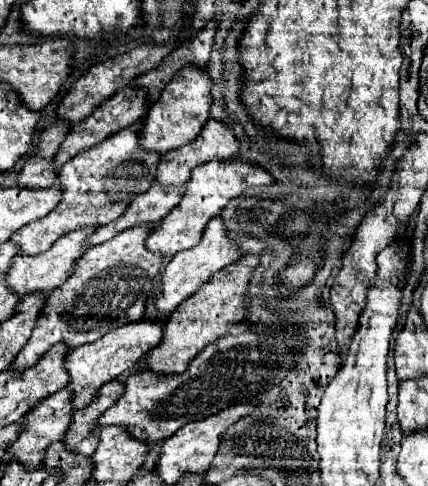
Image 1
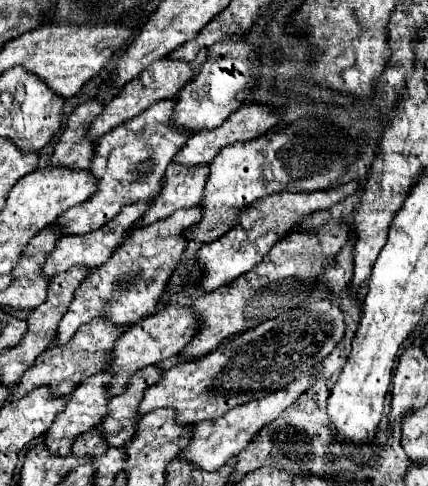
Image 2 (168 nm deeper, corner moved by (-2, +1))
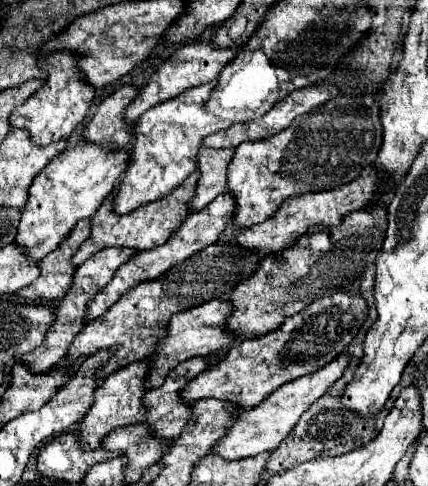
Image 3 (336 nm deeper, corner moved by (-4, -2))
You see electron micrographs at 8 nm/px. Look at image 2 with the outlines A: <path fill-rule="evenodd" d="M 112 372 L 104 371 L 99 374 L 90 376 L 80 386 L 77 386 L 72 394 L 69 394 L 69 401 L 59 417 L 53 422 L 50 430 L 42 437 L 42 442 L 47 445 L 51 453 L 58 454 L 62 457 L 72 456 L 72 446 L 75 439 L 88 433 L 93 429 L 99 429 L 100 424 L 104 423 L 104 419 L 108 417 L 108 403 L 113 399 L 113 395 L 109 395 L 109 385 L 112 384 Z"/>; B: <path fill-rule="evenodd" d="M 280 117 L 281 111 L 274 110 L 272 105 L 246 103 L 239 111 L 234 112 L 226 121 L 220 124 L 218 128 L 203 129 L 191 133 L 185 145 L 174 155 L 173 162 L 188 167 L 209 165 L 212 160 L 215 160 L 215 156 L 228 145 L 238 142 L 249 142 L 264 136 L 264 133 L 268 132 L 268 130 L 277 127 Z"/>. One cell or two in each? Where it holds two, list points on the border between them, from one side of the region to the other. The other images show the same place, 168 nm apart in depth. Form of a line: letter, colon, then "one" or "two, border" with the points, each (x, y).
A: one
B: one

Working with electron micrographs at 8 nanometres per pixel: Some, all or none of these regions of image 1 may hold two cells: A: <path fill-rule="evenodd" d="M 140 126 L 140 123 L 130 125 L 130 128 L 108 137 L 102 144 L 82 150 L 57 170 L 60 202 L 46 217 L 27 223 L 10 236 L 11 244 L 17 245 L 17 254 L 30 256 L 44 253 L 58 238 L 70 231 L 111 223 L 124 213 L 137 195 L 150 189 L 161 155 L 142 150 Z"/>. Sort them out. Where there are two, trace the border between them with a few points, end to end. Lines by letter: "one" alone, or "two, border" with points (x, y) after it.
A: one

